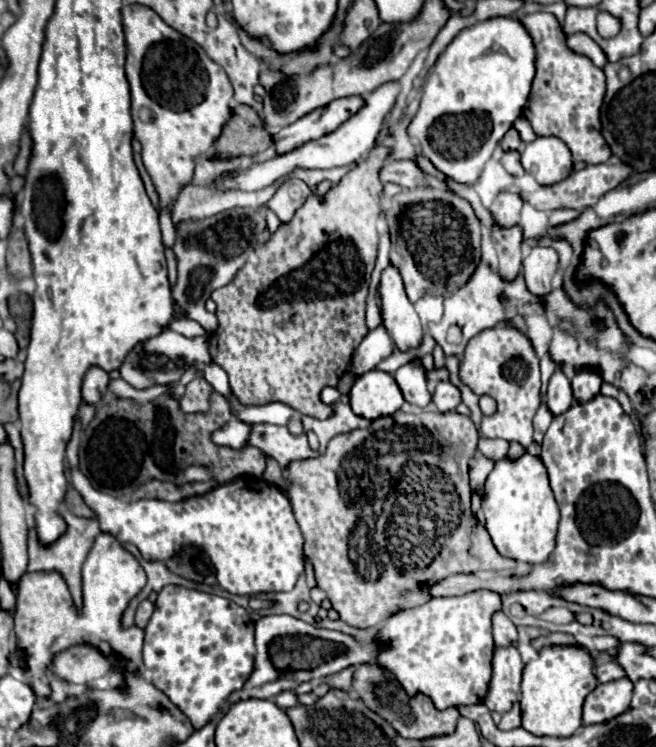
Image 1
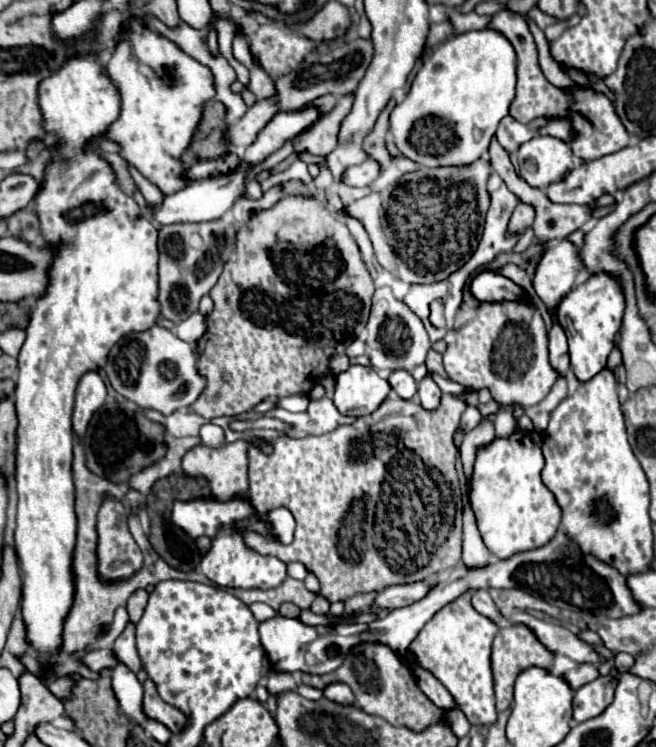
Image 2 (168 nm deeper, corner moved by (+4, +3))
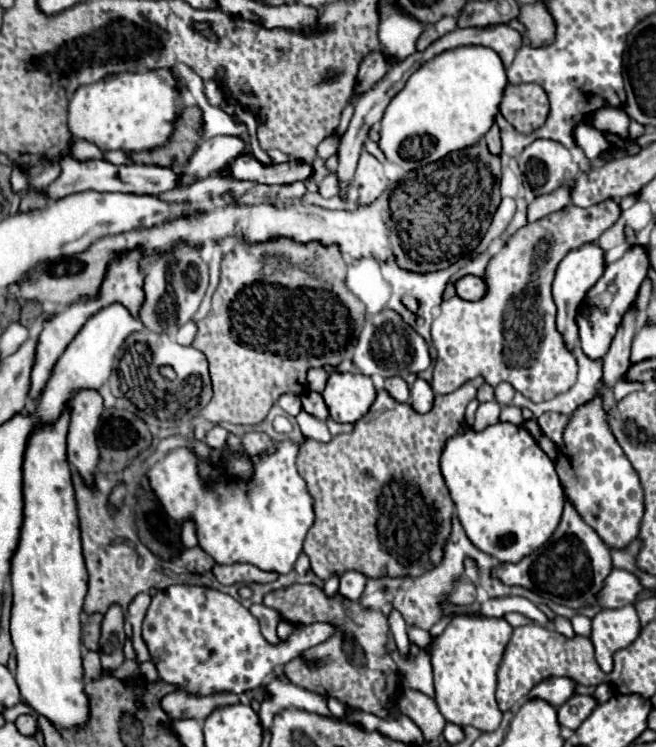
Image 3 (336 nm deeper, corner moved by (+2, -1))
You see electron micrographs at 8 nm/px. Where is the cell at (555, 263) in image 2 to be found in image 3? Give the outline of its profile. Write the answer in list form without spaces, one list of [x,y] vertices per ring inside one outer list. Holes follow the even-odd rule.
[[[588,243],[582,245],[580,249],[576,249],[574,253],[570,251],[562,263],[558,265],[556,271],[556,279],[554,279],[554,301],[558,307],[558,331],[562,333],[562,337],[566,339],[568,349],[578,357],[582,353],[582,347],[578,345],[578,325],[576,325],[576,317],[578,317],[578,309],[582,307],[582,301],[586,299],[586,293],[590,291],[590,287],[596,285],[596,281],[602,277],[606,269],[606,261],[604,261],[604,251],[596,245],[596,243]]]

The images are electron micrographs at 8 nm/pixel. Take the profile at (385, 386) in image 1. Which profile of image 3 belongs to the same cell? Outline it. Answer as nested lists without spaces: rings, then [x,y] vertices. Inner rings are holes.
[[[334,373],[322,391],[330,417],[338,423],[356,423],[374,403],[376,389],[362,373]]]

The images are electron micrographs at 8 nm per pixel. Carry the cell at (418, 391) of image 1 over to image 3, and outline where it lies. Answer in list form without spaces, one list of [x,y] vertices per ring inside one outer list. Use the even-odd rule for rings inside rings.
[[[390,377],[386,379],[386,391],[390,397],[394,397],[398,403],[408,403],[410,401],[410,389],[402,377]]]

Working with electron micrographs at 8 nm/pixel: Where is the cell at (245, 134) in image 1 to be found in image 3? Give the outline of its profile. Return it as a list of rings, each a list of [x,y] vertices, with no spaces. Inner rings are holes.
[[[184,107],[178,115],[178,121],[174,123],[174,133],[170,135],[166,145],[150,151],[128,153],[128,157],[136,165],[158,165],[158,167],[168,167],[172,171],[178,171],[186,165],[200,139],[202,139],[200,109]]]

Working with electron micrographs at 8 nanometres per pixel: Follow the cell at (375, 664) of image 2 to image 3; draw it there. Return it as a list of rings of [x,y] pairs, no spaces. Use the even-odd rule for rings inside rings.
[[[298,583],[268,593],[262,603],[276,609],[290,625],[310,625],[314,621],[322,621],[334,625],[336,629],[322,645],[306,649],[306,653],[284,665],[284,675],[288,681],[322,697],[334,697],[348,707],[388,719],[388,709],[384,705],[400,695],[402,685],[398,667],[386,653],[388,621],[384,613],[372,607],[364,607],[360,601],[350,601],[340,593],[336,593],[332,599],[316,585]],[[306,661],[318,661],[318,665],[306,665]]]

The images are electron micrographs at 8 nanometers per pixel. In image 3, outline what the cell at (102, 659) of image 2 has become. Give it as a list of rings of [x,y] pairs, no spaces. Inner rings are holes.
[[[114,603],[102,621],[102,637],[100,637],[100,659],[104,671],[114,671],[122,665],[124,661],[124,643],[126,643],[126,633],[124,633],[124,611],[118,603]]]

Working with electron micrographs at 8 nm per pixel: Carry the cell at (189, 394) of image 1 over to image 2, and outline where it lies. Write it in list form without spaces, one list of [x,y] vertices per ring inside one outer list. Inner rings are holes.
[[[290,193],[284,199],[280,199],[274,207],[258,211],[250,219],[248,227],[240,229],[236,255],[238,255],[236,261],[228,261],[224,265],[224,271],[222,271],[218,283],[210,291],[210,297],[214,299],[214,309],[206,317],[206,323],[208,323],[206,333],[198,339],[198,355],[200,355],[198,373],[206,379],[206,387],[204,387],[204,393],[200,393],[200,397],[188,407],[188,411],[198,413],[198,415],[202,415],[206,419],[220,417],[220,415],[240,415],[240,413],[252,411],[252,407],[258,405],[260,401],[264,401],[266,397],[288,397],[288,395],[300,395],[300,393],[308,395],[310,389],[318,381],[316,373],[328,373],[326,365],[330,363],[330,357],[338,355],[338,353],[344,353],[346,345],[356,339],[356,327],[358,325],[366,327],[370,305],[372,305],[372,295],[374,295],[374,285],[372,285],[368,267],[366,267],[366,263],[362,259],[362,253],[358,249],[358,243],[350,235],[346,223],[340,223],[338,215],[330,213],[326,203],[322,199],[318,199],[318,197],[306,197],[306,195]]]

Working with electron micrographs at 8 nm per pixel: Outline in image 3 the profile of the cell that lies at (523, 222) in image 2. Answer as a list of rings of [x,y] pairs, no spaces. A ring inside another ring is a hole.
[[[566,183],[566,185],[558,187],[556,191],[534,199],[528,205],[528,221],[532,223],[532,221],[538,221],[544,215],[550,215],[554,211],[564,209],[570,203],[570,189],[572,189],[572,183]]]

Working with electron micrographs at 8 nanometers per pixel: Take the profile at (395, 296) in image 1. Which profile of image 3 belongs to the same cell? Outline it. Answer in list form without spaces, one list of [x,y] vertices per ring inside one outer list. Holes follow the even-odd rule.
[[[386,309],[376,313],[370,319],[370,323],[366,323],[364,335],[358,339],[358,345],[354,347],[352,363],[366,377],[372,377],[372,375],[406,377],[410,373],[420,373],[428,369],[430,353],[428,353],[426,341],[410,325],[406,325],[396,311]]]

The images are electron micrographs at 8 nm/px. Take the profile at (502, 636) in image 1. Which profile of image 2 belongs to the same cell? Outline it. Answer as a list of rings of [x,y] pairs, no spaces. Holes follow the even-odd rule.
[[[482,589],[474,591],[474,595],[472,595],[472,605],[476,607],[478,613],[482,613],[482,615],[488,617],[488,619],[492,619],[496,625],[502,621],[502,615],[500,615],[498,607],[494,605],[492,597],[488,595],[488,591],[482,591]]]

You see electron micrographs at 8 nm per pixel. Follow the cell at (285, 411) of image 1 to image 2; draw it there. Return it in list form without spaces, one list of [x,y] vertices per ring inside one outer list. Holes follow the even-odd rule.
[[[290,395],[290,397],[282,397],[276,399],[276,407],[286,409],[286,411],[304,411],[308,407],[310,399],[306,395]]]

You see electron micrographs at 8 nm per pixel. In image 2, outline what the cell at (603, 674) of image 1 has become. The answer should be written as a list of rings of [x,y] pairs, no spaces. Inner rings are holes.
[[[584,663],[584,665],[578,665],[578,667],[574,667],[572,671],[568,671],[564,677],[566,677],[568,683],[572,685],[572,689],[580,689],[582,685],[586,685],[586,683],[594,681],[596,677],[600,677],[600,673],[598,673],[598,669],[596,669],[594,665]]]

